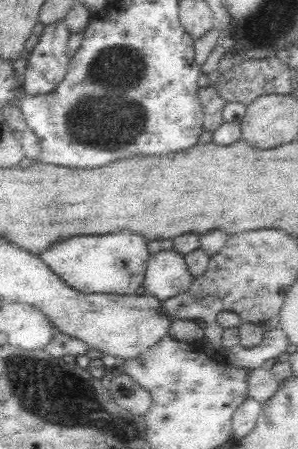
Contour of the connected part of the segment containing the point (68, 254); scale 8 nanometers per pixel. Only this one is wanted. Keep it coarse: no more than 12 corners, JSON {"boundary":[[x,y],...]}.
{"boundary":[[141,235],[69,239],[41,259],[72,290],[131,295],[150,256]]}

